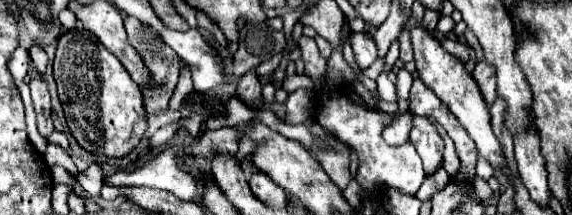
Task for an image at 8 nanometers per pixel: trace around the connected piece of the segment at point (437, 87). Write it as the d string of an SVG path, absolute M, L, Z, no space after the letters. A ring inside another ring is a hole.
M414 24L410 30L410 42L414 46L414 62L416 62L416 70L420 80L450 108L450 112L460 120L460 124L464 126L464 130L468 132L468 136L476 142L476 148L480 152L480 156L484 156L494 168L500 168L506 172L506 162L502 156L502 146L496 140L494 132L492 132L490 114L486 110L484 98L478 90L478 84L474 82L474 78L466 72L464 64L454 58L452 54L448 54L440 42L420 24Z

